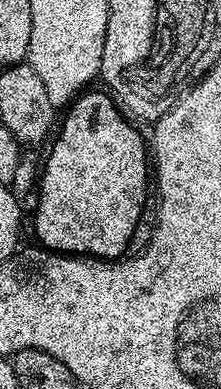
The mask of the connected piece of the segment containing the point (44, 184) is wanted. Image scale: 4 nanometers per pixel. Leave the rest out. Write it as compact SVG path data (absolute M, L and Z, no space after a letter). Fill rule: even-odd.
M85 92L80 95L68 107L69 115L65 118L65 123L56 131L52 139L53 147L49 150L49 159L45 162L45 171L41 174L41 195L37 198L37 238L42 247L50 252L64 254L66 256L88 256L94 260L117 260L122 257L129 249L129 241L135 232L137 225L143 221L141 213L145 210L145 193L151 190L151 162L145 159L145 150L147 154L147 142L141 139L141 134L128 122L130 119L119 109L118 103L114 101L108 93L89 94Z

